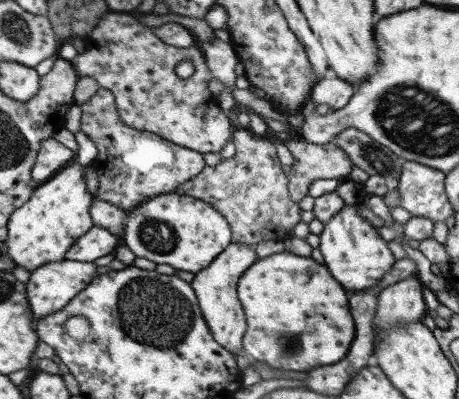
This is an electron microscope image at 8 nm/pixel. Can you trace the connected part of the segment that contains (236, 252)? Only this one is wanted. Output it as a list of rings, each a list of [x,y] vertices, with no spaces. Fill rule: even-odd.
[[[232,242],[207,268],[196,272],[190,283],[198,298],[199,308],[204,316],[205,322],[212,332],[213,338],[233,355],[244,352],[243,334],[245,334],[245,314],[237,298],[237,282],[241,274],[255,264],[257,253],[251,250],[249,244]]]

